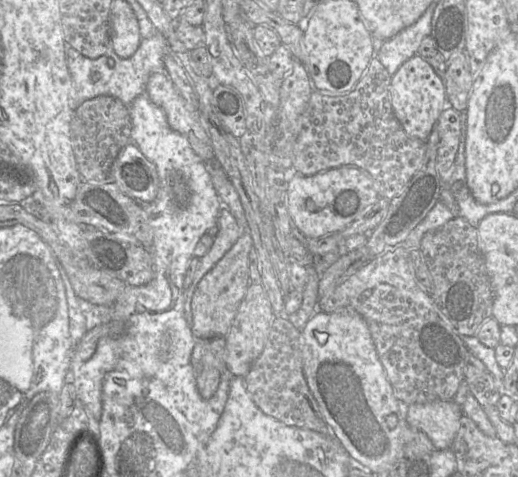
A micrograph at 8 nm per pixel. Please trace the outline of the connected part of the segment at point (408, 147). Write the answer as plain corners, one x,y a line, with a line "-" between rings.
372,58
366,72
350,92
325,96
313,91
302,115
302,127
293,149
296,173
313,176
340,166
356,166
372,178
379,198
392,200
399,196
423,163
426,141
409,136
396,119
390,102
390,85
390,74
377,58

